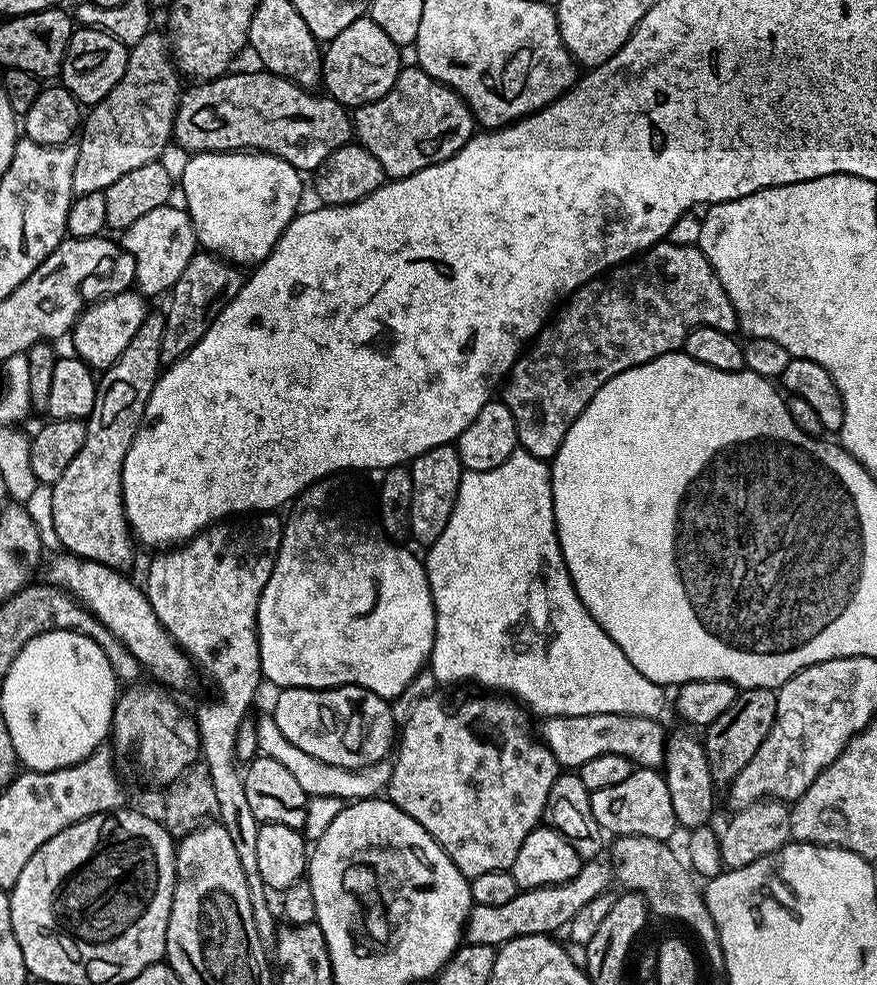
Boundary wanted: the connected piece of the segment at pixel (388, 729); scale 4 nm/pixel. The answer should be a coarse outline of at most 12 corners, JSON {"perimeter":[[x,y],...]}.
{"perimeter":[[286,688],[275,731],[305,754],[365,768],[394,744],[392,705]]}

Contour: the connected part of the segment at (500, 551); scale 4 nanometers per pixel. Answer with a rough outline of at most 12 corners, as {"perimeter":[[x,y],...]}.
{"perimeter":[[549,461],[465,471],[427,549],[431,679],[657,719],[586,610]]}

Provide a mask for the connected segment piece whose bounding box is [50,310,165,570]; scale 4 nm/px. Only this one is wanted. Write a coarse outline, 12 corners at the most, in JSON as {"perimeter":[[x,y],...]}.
{"perimeter":[[149,311],[51,485],[61,549],[128,570],[122,466],[162,371]]}

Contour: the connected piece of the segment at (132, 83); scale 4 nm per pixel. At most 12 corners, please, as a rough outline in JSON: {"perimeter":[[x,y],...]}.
{"perimeter":[[167,37],[129,49],[85,115],[75,197],[103,192],[171,143],[182,85]]}

